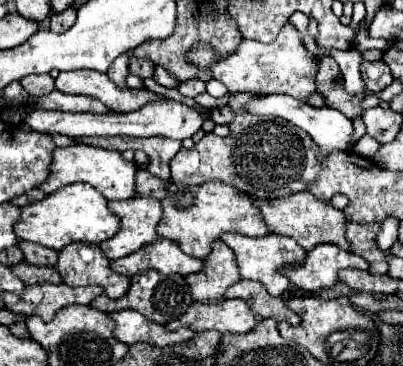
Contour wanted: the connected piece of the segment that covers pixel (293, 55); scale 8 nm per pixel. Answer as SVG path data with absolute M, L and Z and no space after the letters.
M286 24L278 38L272 44L262 44L254 40L242 40L234 52L230 52L224 58L216 58L216 52L206 42L194 44L192 50L188 50L186 60L200 70L208 70L214 80L220 80L226 84L230 92L246 92L246 94L290 94L298 100L306 100L316 90L316 72L318 64L312 56L308 56L308 50L302 46L300 34Z

